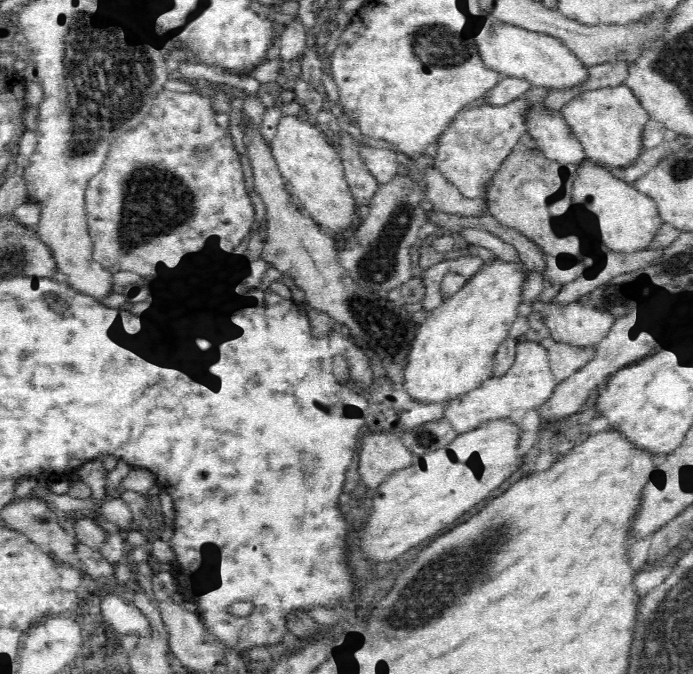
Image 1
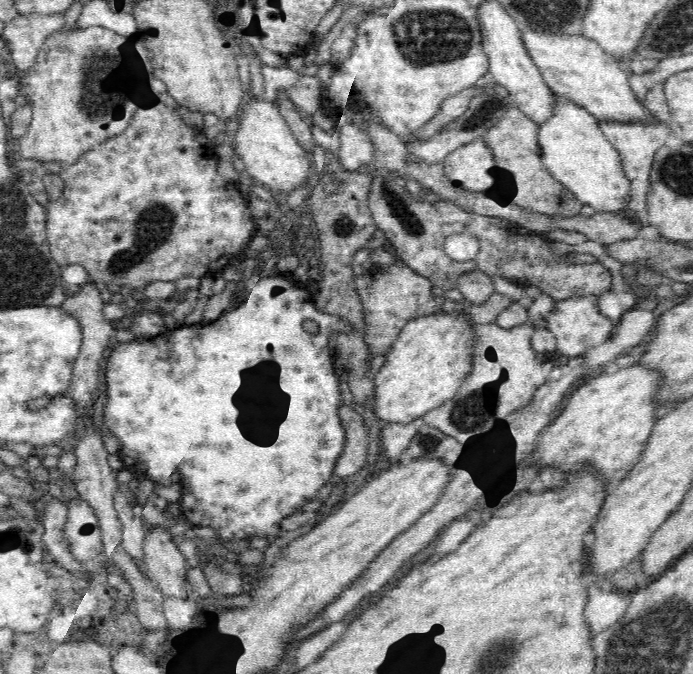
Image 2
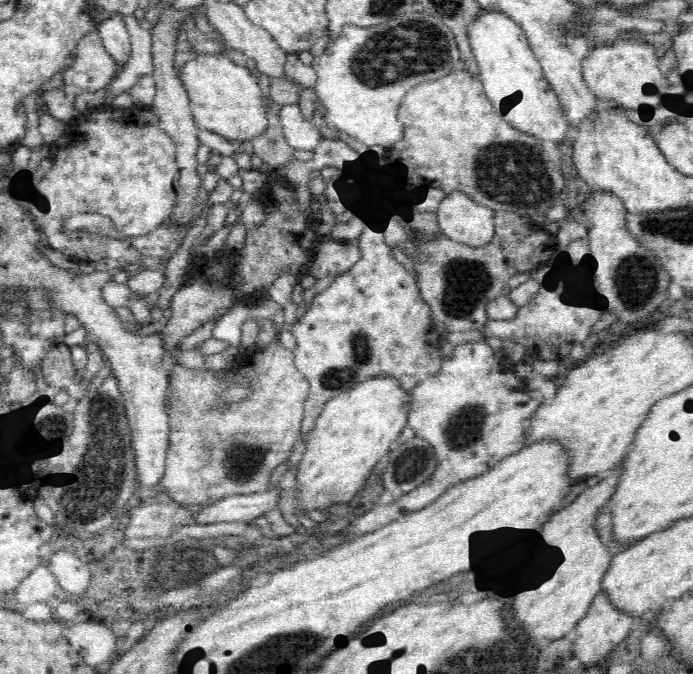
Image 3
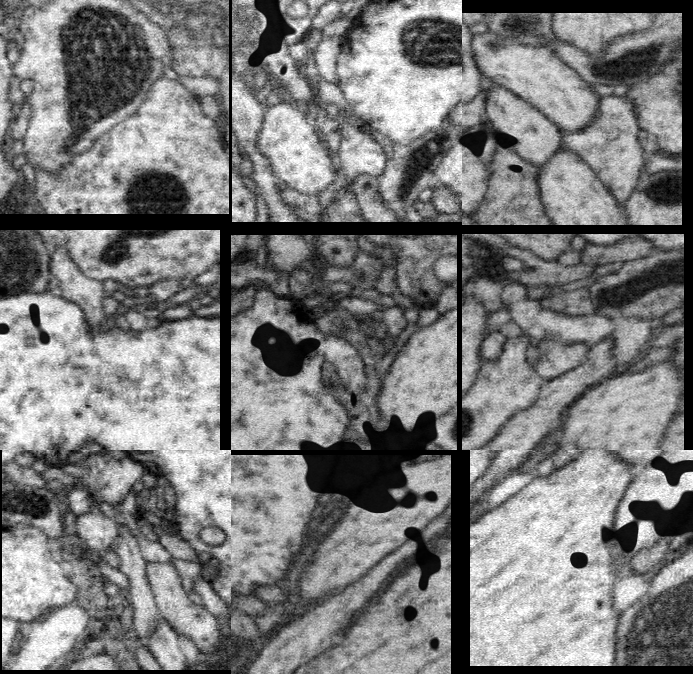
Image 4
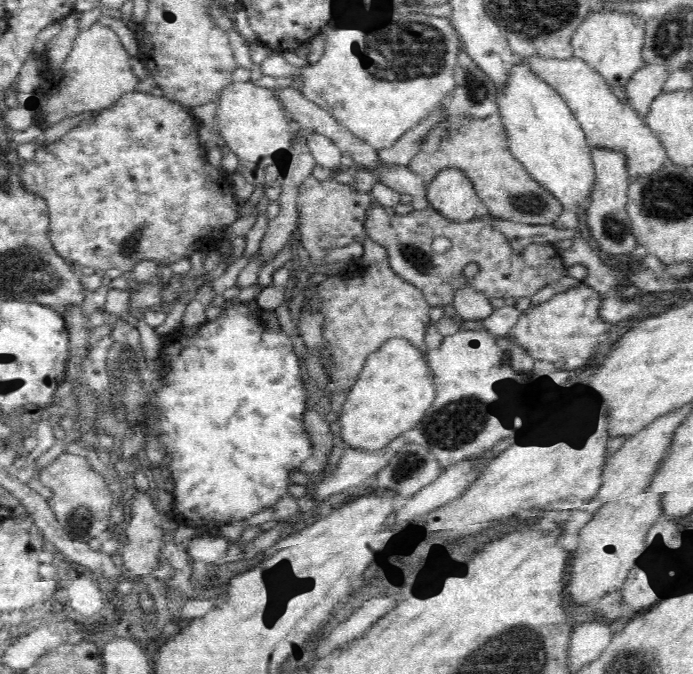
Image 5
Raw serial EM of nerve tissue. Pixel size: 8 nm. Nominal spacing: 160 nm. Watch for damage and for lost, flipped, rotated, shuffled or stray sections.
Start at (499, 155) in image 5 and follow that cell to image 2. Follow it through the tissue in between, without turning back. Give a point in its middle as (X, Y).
(522, 180)

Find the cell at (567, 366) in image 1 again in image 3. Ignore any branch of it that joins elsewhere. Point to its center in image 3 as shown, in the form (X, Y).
(563, 312)

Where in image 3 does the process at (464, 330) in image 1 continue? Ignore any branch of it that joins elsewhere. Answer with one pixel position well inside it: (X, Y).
(356, 429)

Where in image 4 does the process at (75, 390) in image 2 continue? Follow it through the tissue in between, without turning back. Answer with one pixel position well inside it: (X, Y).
(88, 294)

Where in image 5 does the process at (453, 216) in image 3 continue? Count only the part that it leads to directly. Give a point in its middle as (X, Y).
(451, 194)

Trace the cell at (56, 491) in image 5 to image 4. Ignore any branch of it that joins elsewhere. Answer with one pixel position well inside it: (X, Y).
(97, 531)

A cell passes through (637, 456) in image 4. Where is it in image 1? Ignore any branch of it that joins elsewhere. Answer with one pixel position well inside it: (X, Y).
(652, 403)

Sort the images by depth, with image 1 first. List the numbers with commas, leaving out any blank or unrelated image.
1, 4, 2, 5, 3

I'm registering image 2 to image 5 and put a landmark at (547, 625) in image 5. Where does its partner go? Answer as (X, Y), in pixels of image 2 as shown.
(544, 615)

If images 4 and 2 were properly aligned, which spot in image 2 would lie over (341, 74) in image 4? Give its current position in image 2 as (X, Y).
(334, 88)

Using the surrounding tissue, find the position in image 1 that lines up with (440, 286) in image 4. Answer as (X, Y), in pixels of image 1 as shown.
(445, 276)

